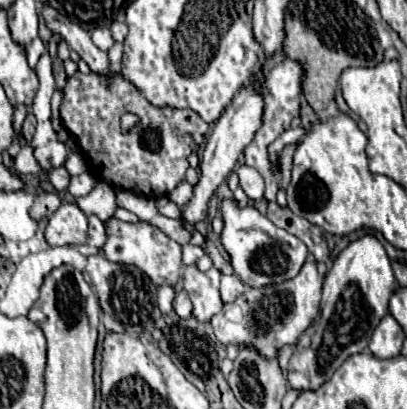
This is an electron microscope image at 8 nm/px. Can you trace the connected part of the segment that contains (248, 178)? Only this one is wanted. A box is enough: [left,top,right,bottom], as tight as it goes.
[236,166,264,202]

